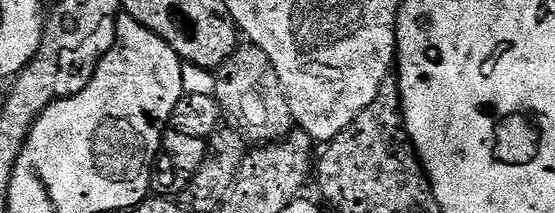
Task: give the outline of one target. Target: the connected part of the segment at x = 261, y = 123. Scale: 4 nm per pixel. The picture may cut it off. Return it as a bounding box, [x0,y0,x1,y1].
[214,43,293,143]

